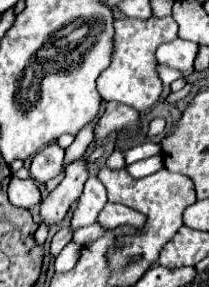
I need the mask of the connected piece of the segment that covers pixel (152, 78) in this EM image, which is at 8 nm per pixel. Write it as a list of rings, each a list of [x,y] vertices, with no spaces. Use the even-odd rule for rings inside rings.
[[[119,18],[113,22],[115,36],[113,36],[113,56],[107,70],[103,70],[97,78],[97,92],[103,100],[117,100],[127,104],[139,112],[151,108],[161,96],[161,78],[157,72],[157,58],[155,50],[163,42],[171,42],[177,38],[175,20],[167,18]]]

